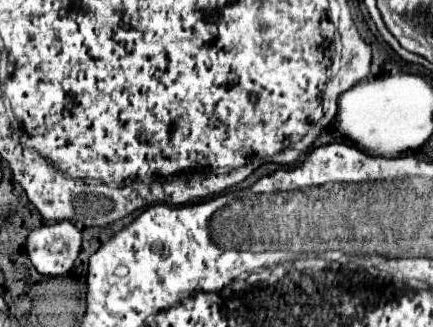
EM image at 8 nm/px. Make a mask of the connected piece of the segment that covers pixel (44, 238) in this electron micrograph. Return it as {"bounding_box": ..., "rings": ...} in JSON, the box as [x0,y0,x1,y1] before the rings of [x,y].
{"bounding_box":[27,221,81,277],"rings":[[[71,221],[43,225],[27,237],[27,255],[41,275],[57,277],[69,273],[79,251],[81,233]]]}

